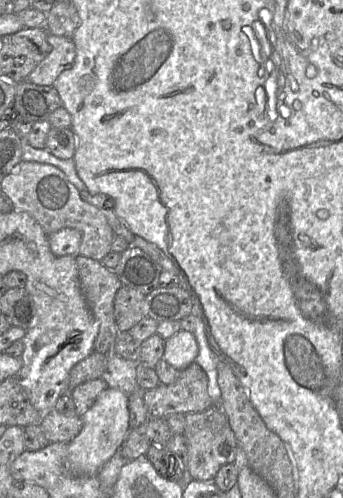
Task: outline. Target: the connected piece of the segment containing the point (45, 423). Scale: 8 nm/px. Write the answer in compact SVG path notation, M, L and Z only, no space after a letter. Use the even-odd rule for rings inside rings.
M52 410L42 416L40 425L50 443L69 444L82 429L82 417L66 416Z

